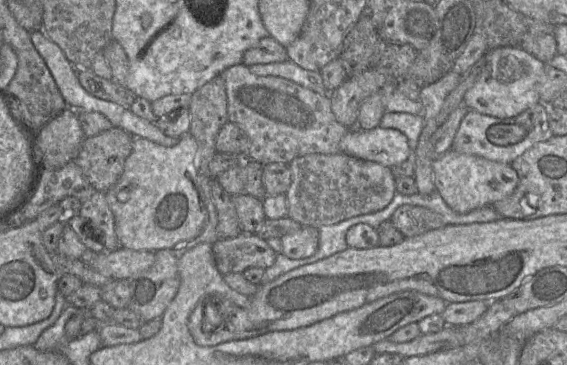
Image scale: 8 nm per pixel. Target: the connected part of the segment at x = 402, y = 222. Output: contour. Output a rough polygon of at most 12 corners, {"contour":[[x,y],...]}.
{"contour":[[398,207],[390,220],[405,238],[444,227],[438,213]]}

